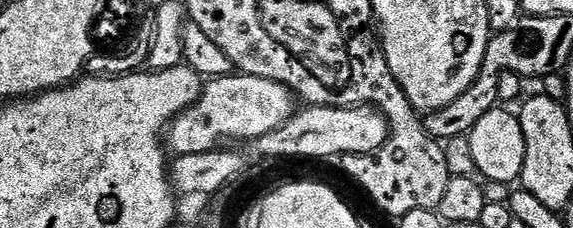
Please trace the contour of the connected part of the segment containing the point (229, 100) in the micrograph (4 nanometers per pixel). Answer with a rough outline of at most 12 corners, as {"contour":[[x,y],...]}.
{"contour":[[242,72],[208,81],[165,131],[172,155],[254,140],[294,116],[290,88]]}

